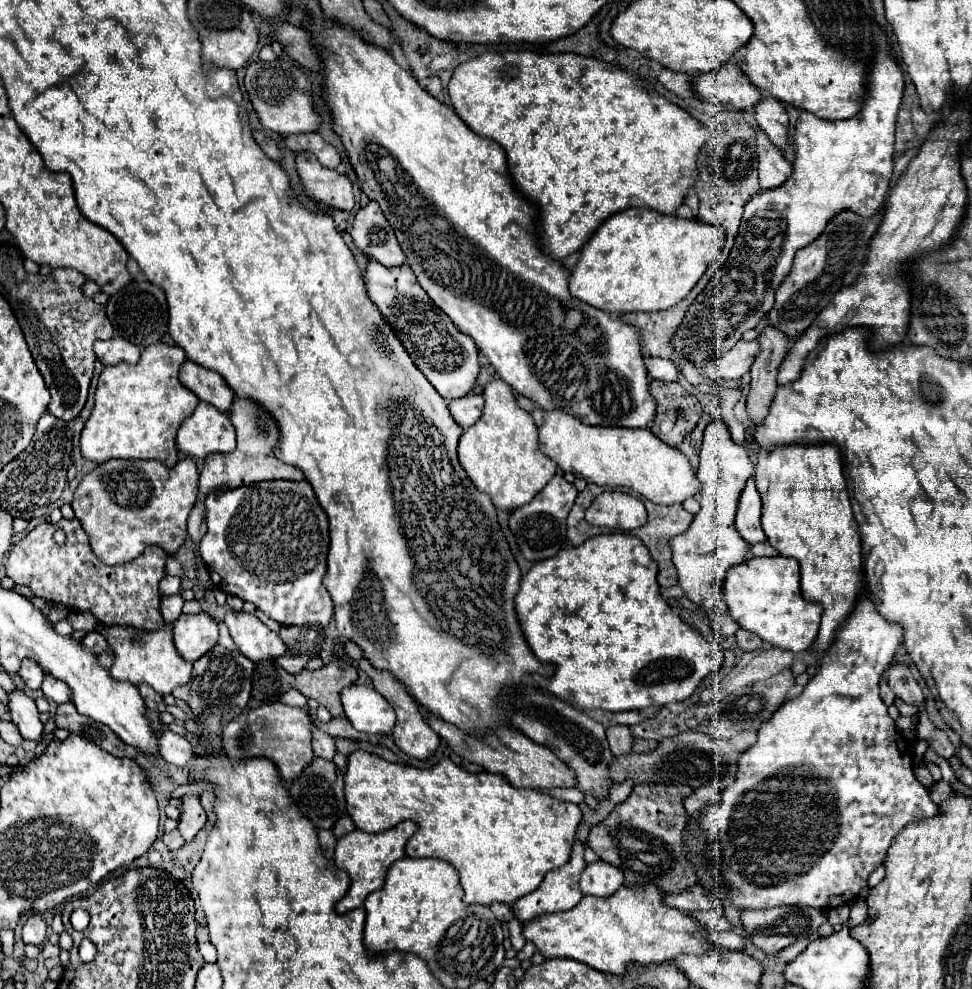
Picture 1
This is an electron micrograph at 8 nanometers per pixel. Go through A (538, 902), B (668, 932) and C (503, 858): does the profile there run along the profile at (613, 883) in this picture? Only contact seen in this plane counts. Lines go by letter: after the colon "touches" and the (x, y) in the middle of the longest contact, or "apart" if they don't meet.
A: touches (579, 879)
B: touches (604, 896)
C: apart

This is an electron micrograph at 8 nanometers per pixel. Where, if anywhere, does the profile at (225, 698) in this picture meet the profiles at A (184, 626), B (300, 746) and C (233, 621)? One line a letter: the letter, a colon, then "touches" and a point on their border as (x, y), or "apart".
A: touches (205, 652)
B: touches (221, 742)
C: touches (245, 655)

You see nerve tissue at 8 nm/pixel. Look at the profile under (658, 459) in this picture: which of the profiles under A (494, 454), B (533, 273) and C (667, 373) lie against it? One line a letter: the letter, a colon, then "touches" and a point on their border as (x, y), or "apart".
A: touches (542, 452)
B: touches (596, 424)
C: apart

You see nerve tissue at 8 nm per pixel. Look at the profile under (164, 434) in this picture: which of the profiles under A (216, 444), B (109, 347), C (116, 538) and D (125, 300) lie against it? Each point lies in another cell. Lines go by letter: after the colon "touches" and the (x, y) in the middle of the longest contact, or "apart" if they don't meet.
A: touches (181, 425)
B: touches (127, 361)
C: touches (140, 459)
D: touches (150, 345)

